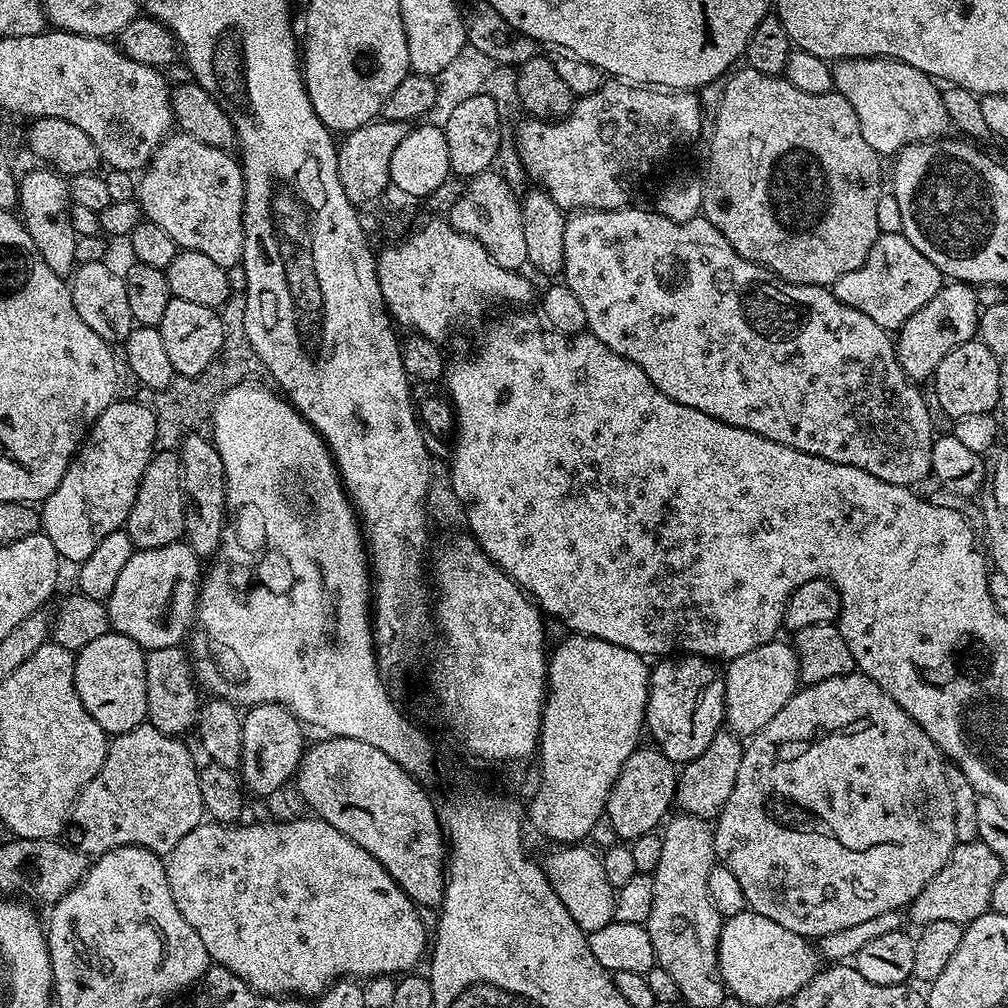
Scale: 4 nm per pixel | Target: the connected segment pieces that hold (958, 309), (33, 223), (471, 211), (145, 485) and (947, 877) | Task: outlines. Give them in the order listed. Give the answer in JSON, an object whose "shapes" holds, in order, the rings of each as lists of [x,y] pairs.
{"shapes":[[[[945,283],[938,294],[934,294],[934,298],[930,298],[922,310],[910,314],[910,318],[906,318],[904,325],[895,333],[896,357],[902,370],[906,370],[908,377],[917,382],[931,381],[936,375],[938,362],[942,362],[950,350],[962,346],[977,335],[981,311],[980,305],[976,303],[973,285]]],[[[36,167],[40,168],[19,177],[18,212],[30,238],[34,238],[34,246],[38,246],[38,254],[42,254],[42,262],[46,262],[54,274],[68,278],[77,267],[74,258],[77,234],[72,225],[68,180],[51,167]]],[[[491,171],[471,177],[463,185],[458,202],[448,213],[448,224],[462,234],[482,242],[486,254],[498,262],[498,266],[520,270],[528,264],[526,258],[526,238],[522,234],[521,199],[514,196],[506,182]]],[[[156,452],[140,479],[134,506],[128,515],[126,530],[137,549],[157,548],[177,543],[184,534],[184,487],[180,485],[182,466],[180,453]]],[[[980,840],[957,844],[956,849],[950,854],[946,866],[926,882],[922,891],[913,898],[906,909],[907,919],[913,920],[916,926],[923,926],[930,922],[954,922],[961,926],[967,926],[974,918],[978,918],[983,912],[992,907],[992,895],[998,878],[1006,870],[1006,866]]]]}

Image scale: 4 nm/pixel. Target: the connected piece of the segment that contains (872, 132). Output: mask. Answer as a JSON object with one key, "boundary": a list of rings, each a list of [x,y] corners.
{"boundary":[[[883,56],[837,60],[832,64],[832,86],[854,106],[862,138],[866,138],[870,150],[879,152],[881,157],[895,157],[907,144],[935,140],[949,131],[944,97],[937,81],[906,62]]]}

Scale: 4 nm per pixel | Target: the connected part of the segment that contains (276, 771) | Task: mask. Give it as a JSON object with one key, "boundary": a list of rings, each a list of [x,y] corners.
{"boundary":[[[255,704],[243,713],[241,722],[241,760],[238,775],[247,791],[260,798],[267,798],[274,790],[287,785],[300,769],[300,760],[304,757],[306,743],[304,744],[305,725],[290,710],[280,704]]]}

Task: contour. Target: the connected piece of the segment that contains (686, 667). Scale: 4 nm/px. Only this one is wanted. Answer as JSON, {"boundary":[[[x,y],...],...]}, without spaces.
{"boundary":[[[682,654],[679,656],[672,656],[662,661],[659,661],[659,664],[656,668],[655,666],[649,671],[649,682],[648,682],[648,698],[647,698],[647,710],[645,712],[645,727],[648,734],[654,738],[653,743],[660,749],[660,752],[663,753],[665,757],[672,763],[683,766],[690,761],[693,761],[694,758],[702,754],[706,750],[706,746],[710,744],[713,738],[721,731],[724,719],[724,679],[723,675],[715,668],[715,665],[712,665],[709,661],[705,660],[703,657],[699,656],[690,656],[687,654]]]}

